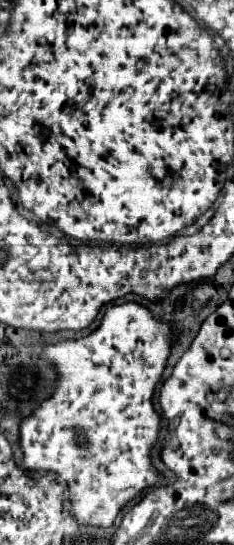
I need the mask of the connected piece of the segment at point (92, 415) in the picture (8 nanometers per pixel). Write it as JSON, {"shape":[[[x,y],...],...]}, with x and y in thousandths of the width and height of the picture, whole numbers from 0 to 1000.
{"shape":[[[560,552],[560,556],[466,560],[457,571],[449,571],[449,582],[440,582],[440,593],[389,615],[372,615],[355,622],[329,622],[329,626],[269,626],[269,629],[244,629],[244,633],[184,637],[184,659],[218,662],[244,673],[244,681],[252,681],[244,714],[235,714],[218,732],[184,736],[184,743],[167,743],[124,765],[98,769],[98,776],[90,776],[90,824],[98,824],[98,835],[107,835],[107,850],[141,864],[226,864],[226,868],[261,872],[295,886],[295,897],[303,897],[303,938],[321,941],[321,949],[338,952],[346,963],[397,963],[397,967],[440,967],[440,971],[474,967],[491,945],[517,938],[517,930],[534,923],[551,923],[603,897],[637,894],[637,890],[662,890],[688,879],[679,868],[637,850],[637,817],[654,817],[654,809],[679,798],[688,765],[654,750],[654,717],[662,717],[662,706],[679,703],[688,684],[705,677],[714,655],[722,655],[722,644],[731,644],[731,637],[722,637],[731,629],[739,629],[739,607],[714,600],[714,593],[679,593],[645,578],[645,571],[628,563]]]}

